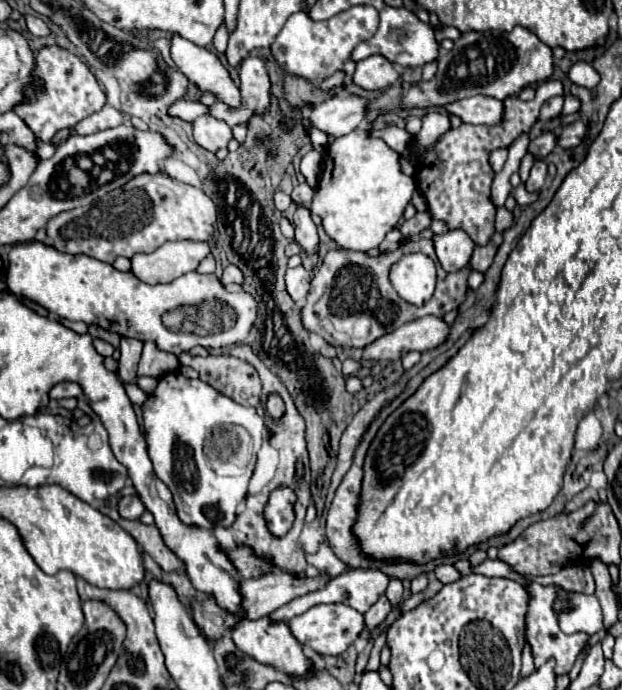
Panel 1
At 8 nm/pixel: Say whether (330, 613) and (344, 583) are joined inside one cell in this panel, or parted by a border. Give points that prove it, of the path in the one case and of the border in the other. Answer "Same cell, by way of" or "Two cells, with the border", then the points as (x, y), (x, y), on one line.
Two cells, with the border (288, 623), (291, 618), (306, 612), (309, 608), (317, 606), (317, 604), (346, 604), (365, 615)

